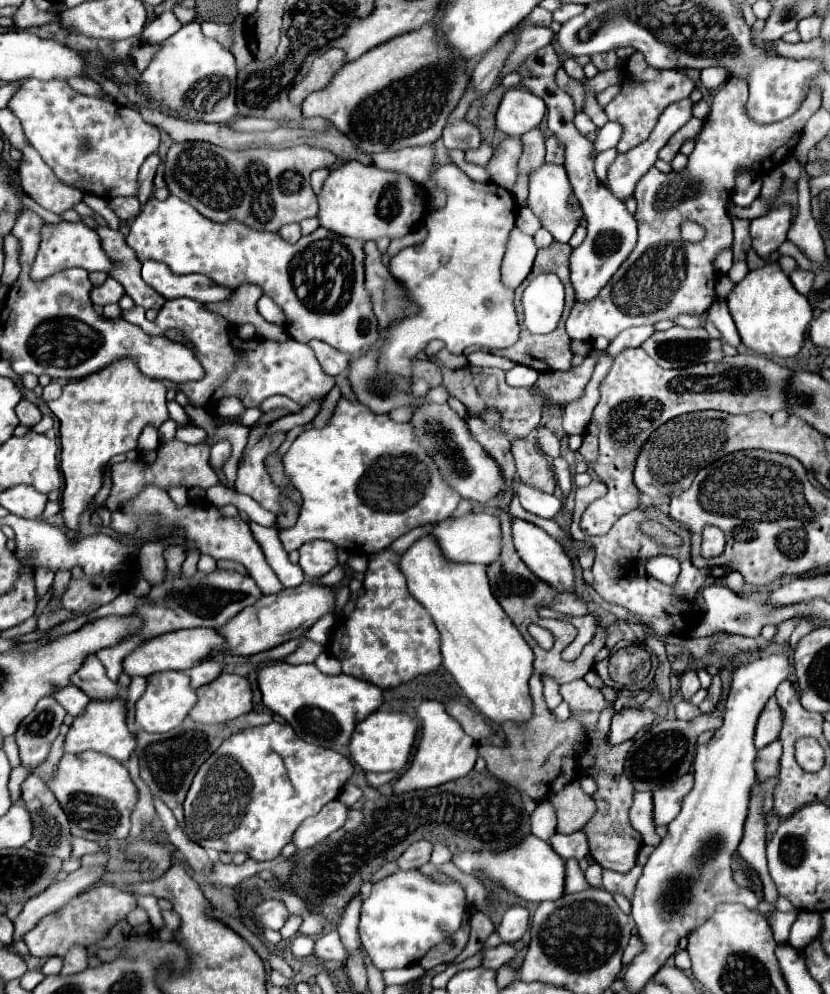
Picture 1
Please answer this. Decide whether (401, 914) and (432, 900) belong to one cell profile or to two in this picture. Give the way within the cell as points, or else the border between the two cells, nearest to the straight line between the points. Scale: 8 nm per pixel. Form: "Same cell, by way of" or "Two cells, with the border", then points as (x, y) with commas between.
Same cell, by way of (416, 904)

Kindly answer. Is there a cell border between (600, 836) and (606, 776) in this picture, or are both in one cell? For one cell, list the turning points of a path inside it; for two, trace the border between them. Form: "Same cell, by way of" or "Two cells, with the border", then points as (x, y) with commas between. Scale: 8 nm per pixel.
Same cell, by way of (592, 835), (609, 821), (614, 789)

